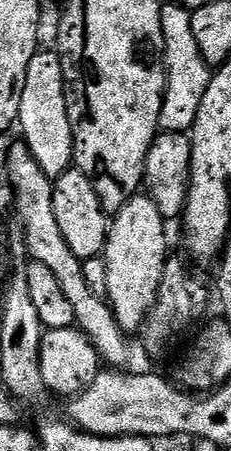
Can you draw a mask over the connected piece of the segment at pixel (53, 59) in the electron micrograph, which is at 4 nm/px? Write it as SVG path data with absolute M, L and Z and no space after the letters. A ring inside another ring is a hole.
M37 50L30 61L30 69L26 69L26 85L22 85L22 105L20 106L19 130L24 130L23 142L34 161L53 181L65 175L73 166L72 146L74 137L70 129L70 117L66 105L66 89L62 61L55 50Z

